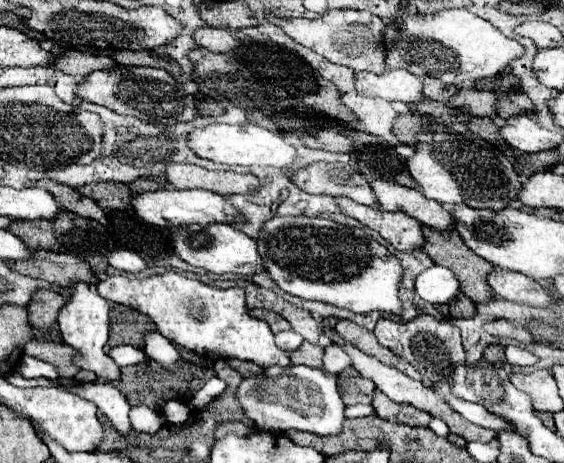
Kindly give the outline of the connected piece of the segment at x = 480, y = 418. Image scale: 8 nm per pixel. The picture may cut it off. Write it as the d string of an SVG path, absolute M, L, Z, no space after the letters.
M433 385L429 387L433 391L437 391L439 395L445 397L445 401L461 415L465 417L467 421L475 423L475 425L481 425L481 427L487 427L487 429L493 429L495 433L501 433L501 431L513 431L513 423L509 423L507 419L499 417L499 415L493 415L489 413L485 407L481 407L479 403L469 403L469 401L463 401L463 399L457 399L453 393L451 393L451 385Z

